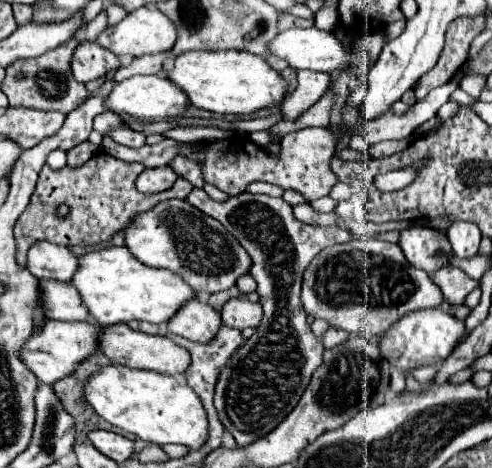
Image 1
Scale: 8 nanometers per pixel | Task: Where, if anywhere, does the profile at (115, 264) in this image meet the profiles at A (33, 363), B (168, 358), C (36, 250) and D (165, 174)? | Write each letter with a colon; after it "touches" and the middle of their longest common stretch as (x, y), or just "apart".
A: touches (96, 321)
B: touches (114, 324)
C: touches (75, 269)
D: apart

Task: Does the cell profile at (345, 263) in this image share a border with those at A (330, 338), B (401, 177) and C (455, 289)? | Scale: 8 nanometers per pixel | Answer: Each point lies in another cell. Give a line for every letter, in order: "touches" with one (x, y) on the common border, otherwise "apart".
A: touches (340, 328)
B: apart
C: touches (437, 286)

